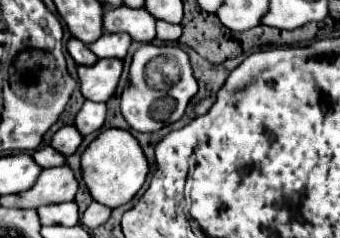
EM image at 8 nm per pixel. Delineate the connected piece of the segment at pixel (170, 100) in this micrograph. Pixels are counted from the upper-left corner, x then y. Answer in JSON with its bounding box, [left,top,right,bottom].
[121,44,197,132]

